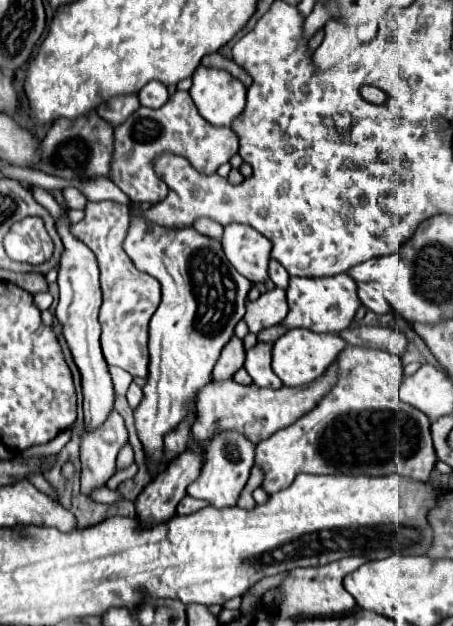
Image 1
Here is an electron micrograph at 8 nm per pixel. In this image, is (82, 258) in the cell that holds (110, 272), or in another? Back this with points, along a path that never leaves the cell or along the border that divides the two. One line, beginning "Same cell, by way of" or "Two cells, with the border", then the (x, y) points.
Two cells, with the border (72, 224), (72, 233), (95, 253), (98, 260), (100, 287), (102, 290), (102, 304), (98, 321), (100, 321), (101, 325), (100, 345), (103, 352)

